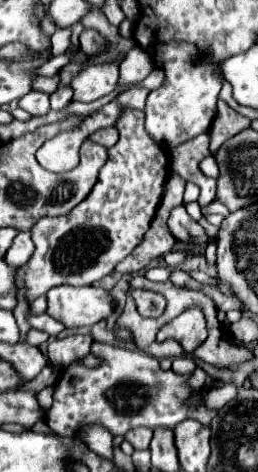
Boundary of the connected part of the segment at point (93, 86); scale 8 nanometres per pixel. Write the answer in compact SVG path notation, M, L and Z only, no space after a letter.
M125 53L119 55L115 61L111 63L103 63L103 65L85 65L73 79L71 79L71 87L75 91L73 99L75 101L83 101L83 103L91 103L99 97L105 97L107 93L111 93L117 85L119 79L119 63L123 61Z

